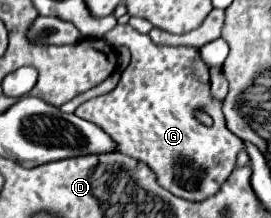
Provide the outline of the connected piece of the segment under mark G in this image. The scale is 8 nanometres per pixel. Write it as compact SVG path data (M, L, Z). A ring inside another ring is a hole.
M118 24L102 39L113 48L126 46L131 50L131 64L121 74L113 92L87 100L75 114L107 130L117 142L119 152L145 162L157 174L159 184L171 194L199 202L219 192L235 168L243 140L225 128L221 102L209 94L209 68L199 58L199 50L157 46L129 24ZM197 110L207 112L215 124L201 124L195 118ZM185 166L191 170L191 178L183 178Z

